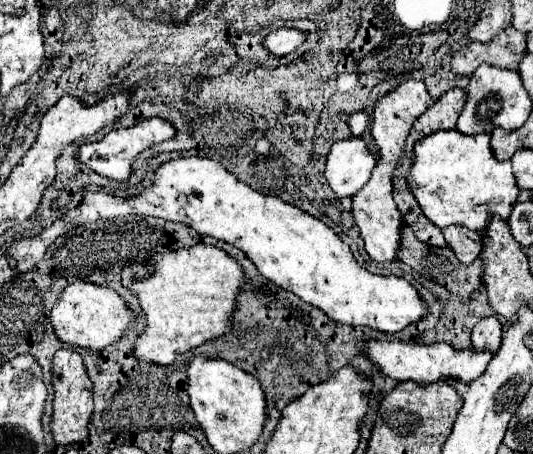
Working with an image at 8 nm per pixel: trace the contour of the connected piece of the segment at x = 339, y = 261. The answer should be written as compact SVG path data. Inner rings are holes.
M192 156L160 164L154 168L152 186L136 196L118 198L106 192L84 192L80 204L70 210L66 218L76 218L76 224L86 224L96 222L98 218L130 214L184 222L198 234L240 248L266 280L296 294L304 302L330 312L334 322L350 322L352 326L370 326L386 334L396 334L430 314L430 308L416 288L404 278L370 274L324 222L276 196L254 192L236 180L220 162L210 158Z

